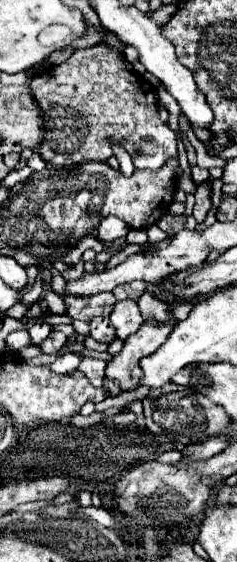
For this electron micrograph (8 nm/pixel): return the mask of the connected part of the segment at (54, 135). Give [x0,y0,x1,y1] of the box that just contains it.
[32,43,178,169]

